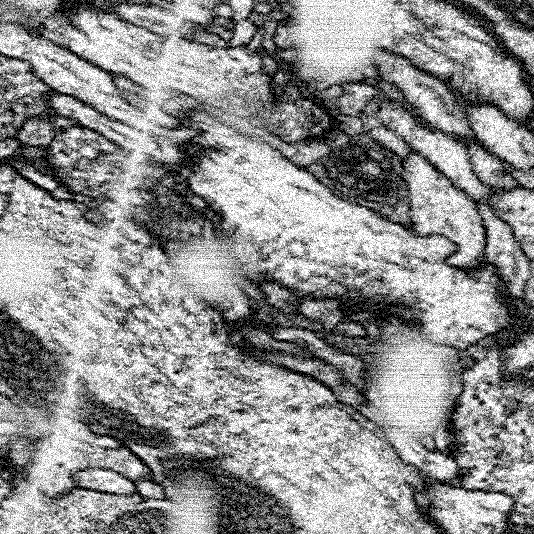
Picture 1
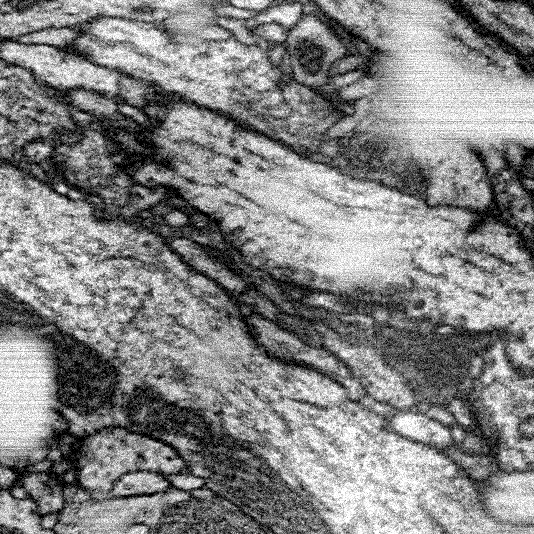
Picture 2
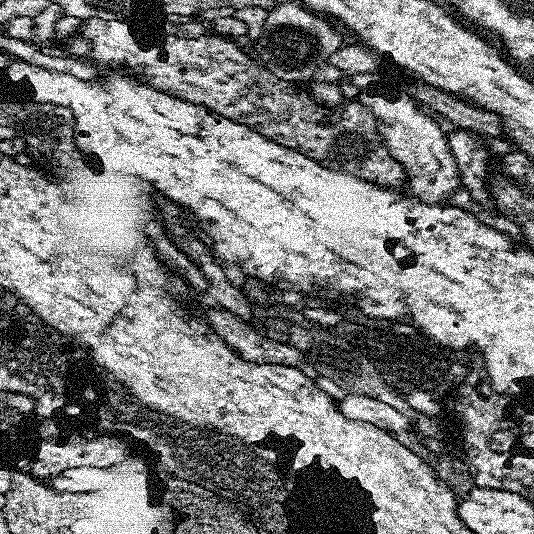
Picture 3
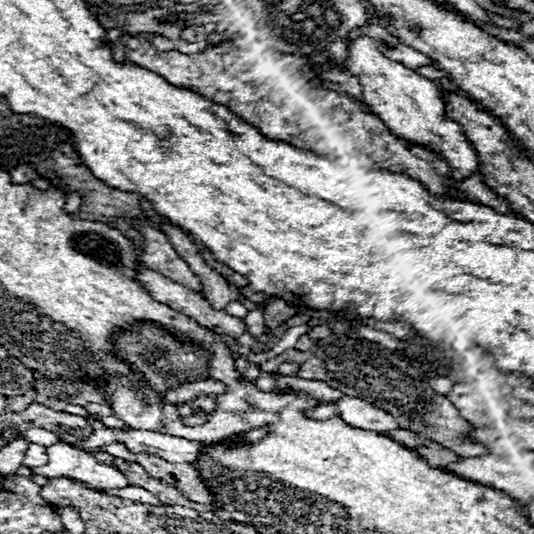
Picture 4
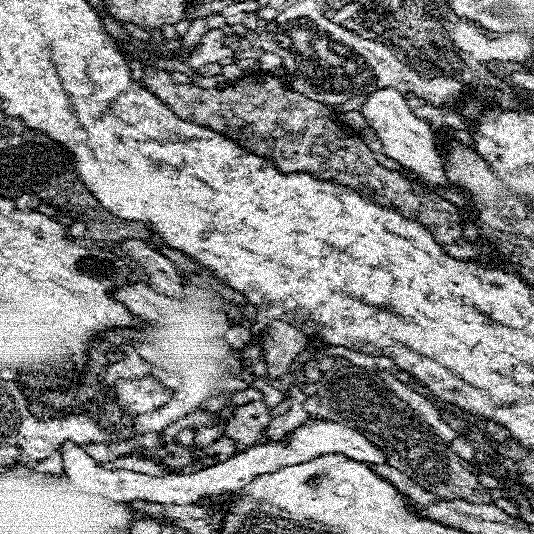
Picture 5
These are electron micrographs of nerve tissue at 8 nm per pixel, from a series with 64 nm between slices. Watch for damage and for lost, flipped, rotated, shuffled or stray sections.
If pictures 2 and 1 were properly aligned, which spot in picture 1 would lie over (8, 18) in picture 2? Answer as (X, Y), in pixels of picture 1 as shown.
(14, 10)

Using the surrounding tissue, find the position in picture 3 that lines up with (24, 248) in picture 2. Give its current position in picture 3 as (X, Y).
(3, 235)

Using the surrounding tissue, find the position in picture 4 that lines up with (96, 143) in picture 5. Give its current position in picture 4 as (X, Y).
(86, 116)

